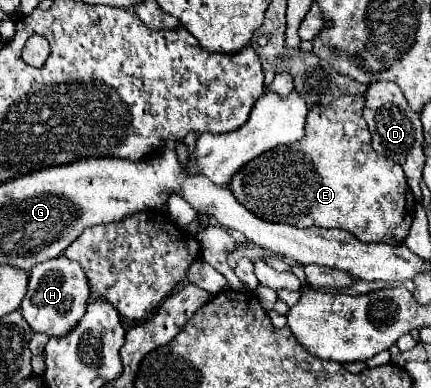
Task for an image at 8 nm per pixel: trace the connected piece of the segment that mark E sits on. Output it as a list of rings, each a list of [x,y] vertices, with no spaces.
[[[342,96],[328,106],[312,106],[306,116],[306,136],[300,142],[272,148],[250,160],[234,174],[230,182],[232,194],[244,208],[268,222],[286,222],[298,228],[342,228],[362,242],[402,244],[414,218],[414,196],[406,184],[402,166],[372,150],[370,132],[362,118],[362,106],[364,96]]]

